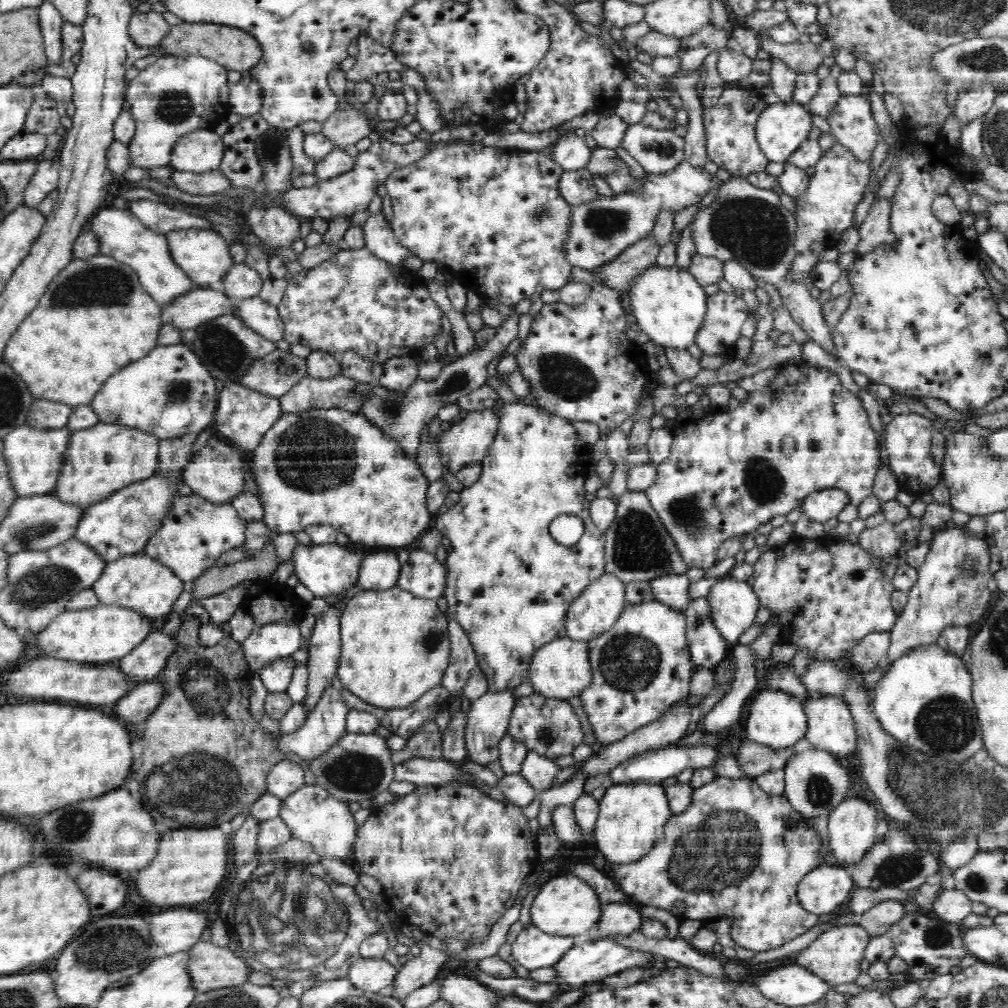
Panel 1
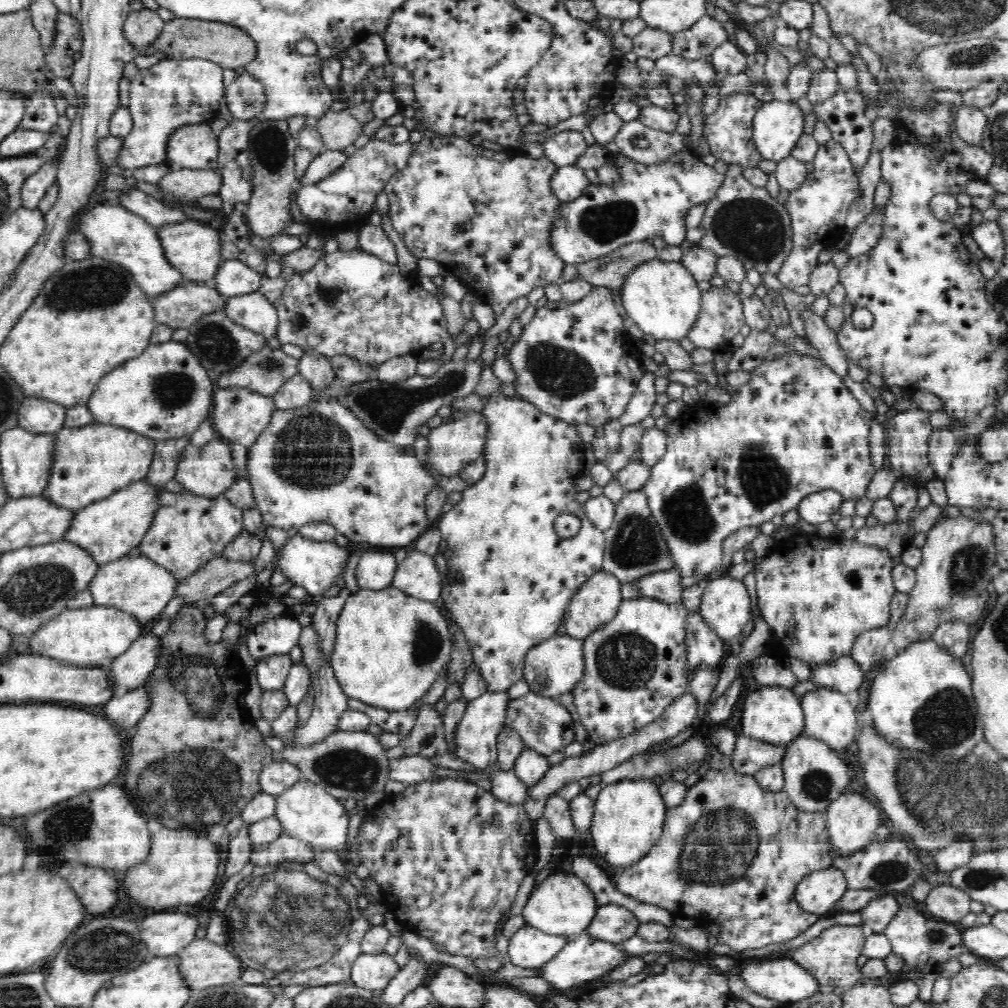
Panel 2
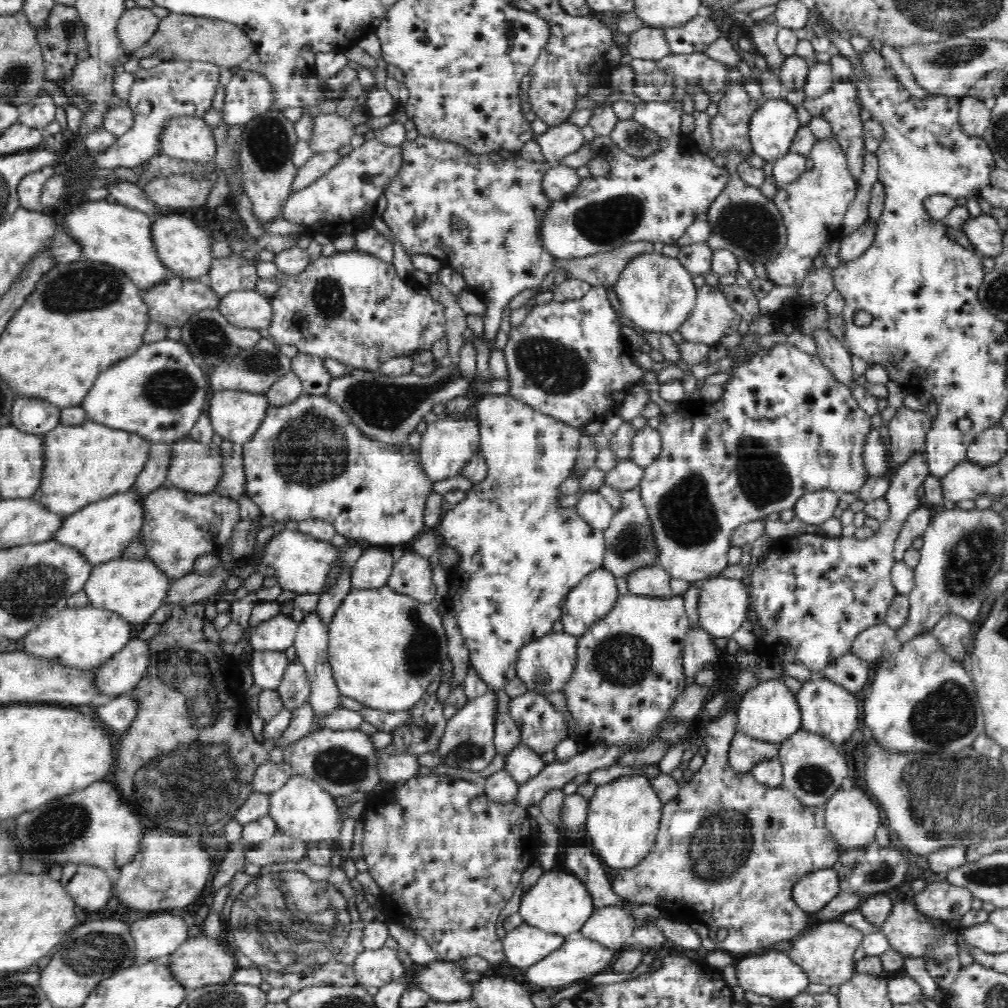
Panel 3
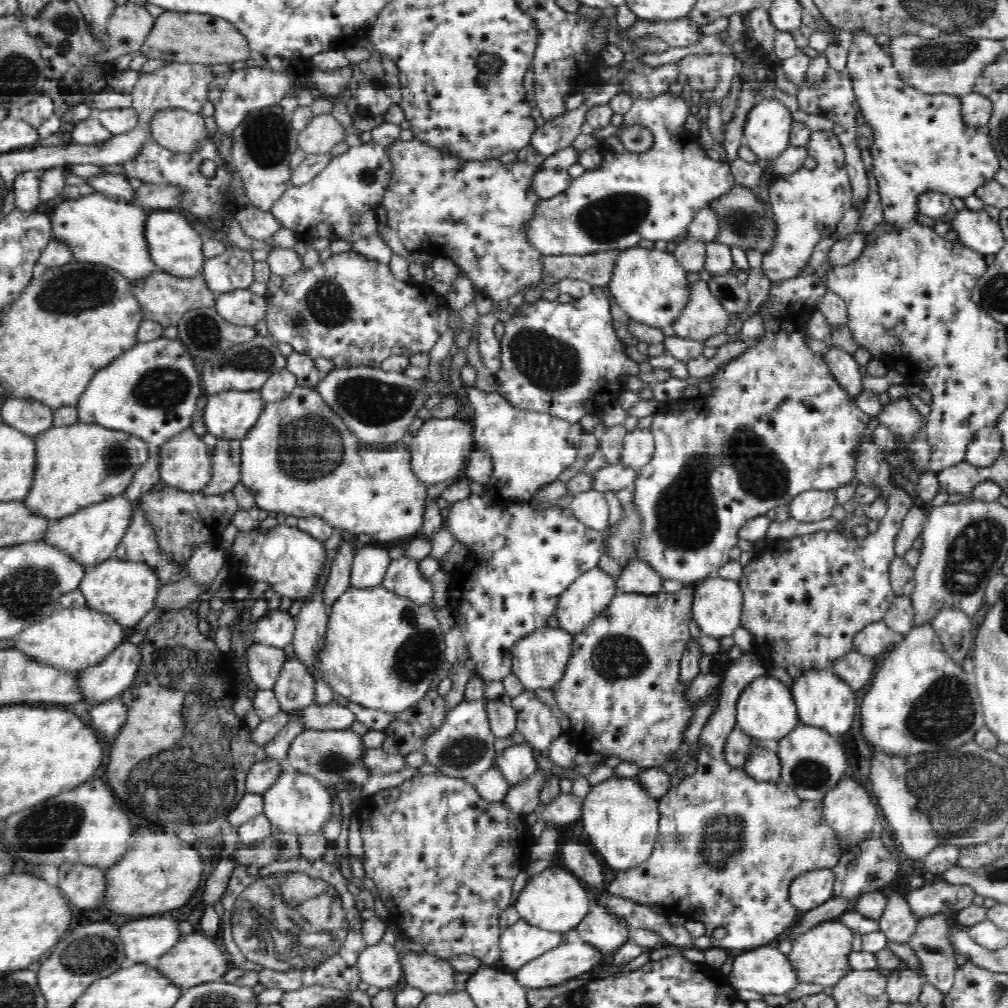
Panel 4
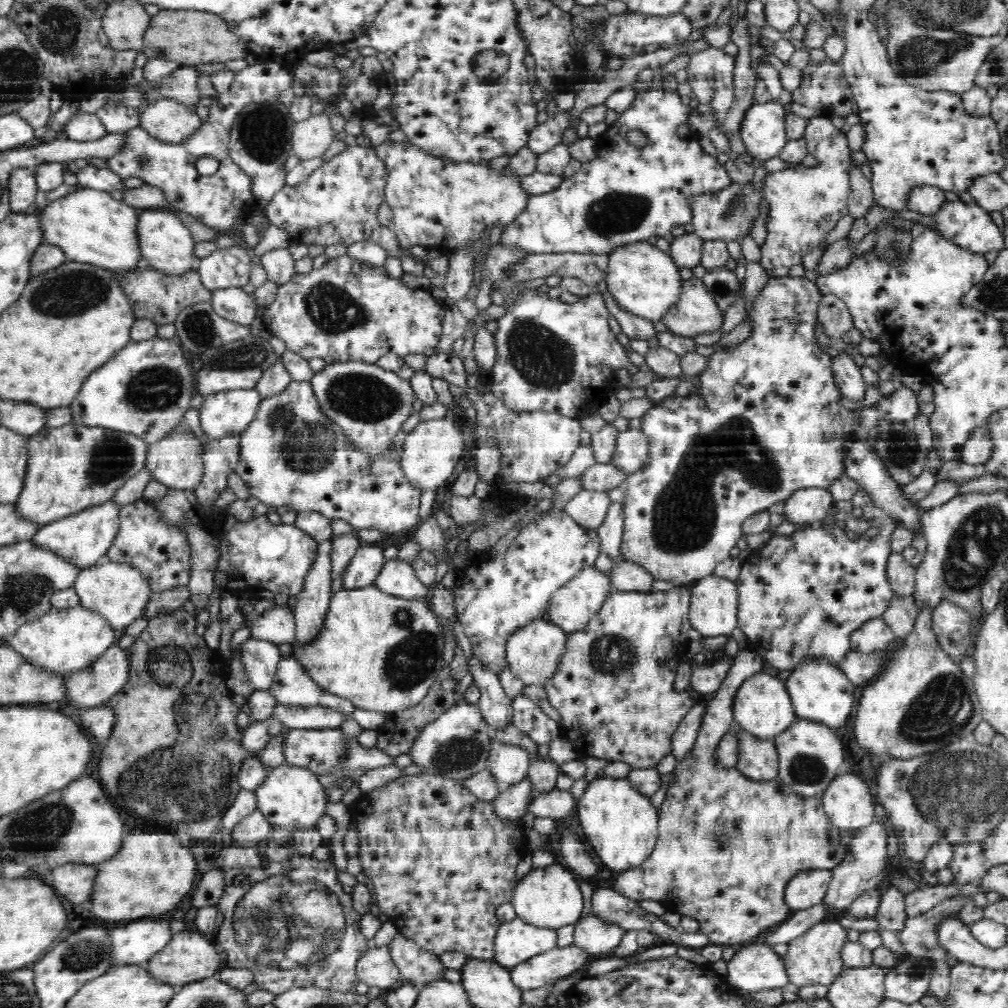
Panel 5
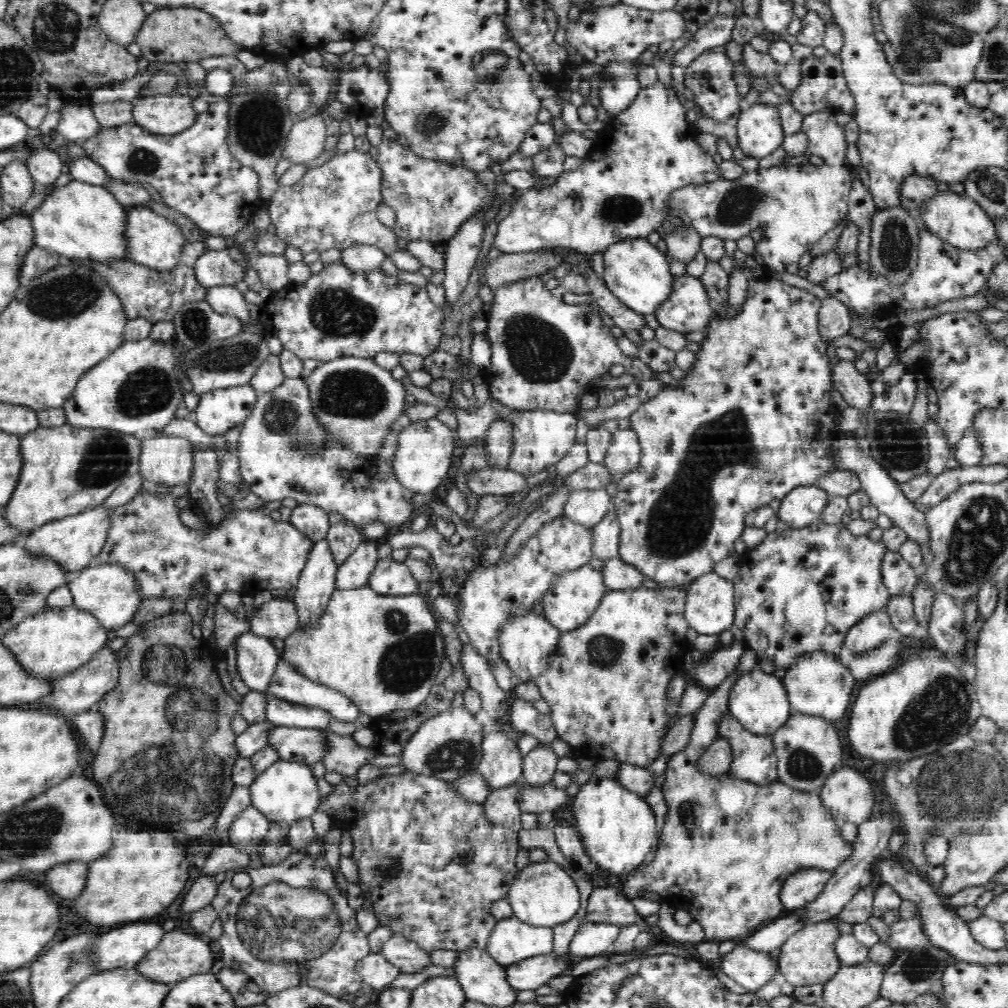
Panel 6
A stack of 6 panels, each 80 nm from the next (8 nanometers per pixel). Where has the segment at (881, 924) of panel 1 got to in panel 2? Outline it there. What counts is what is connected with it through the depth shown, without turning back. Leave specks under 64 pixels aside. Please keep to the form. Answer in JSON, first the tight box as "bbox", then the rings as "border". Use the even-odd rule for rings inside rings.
{"bbox":[860,895,900,934],"border":[[[886,895],[864,908],[860,916],[860,925],[867,934],[884,933],[900,909],[898,900],[893,895]]]}

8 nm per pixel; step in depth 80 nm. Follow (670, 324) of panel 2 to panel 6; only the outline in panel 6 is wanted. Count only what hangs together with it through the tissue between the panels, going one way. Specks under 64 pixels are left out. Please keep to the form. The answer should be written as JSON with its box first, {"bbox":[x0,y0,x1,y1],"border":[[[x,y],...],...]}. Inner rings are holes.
{"bbox":[604,239,675,314],"border":[[[647,239],[618,242],[604,253],[605,286],[619,302],[635,313],[656,314],[673,296],[675,278],[670,274],[670,258],[667,254],[662,254],[657,246],[650,244]]]}

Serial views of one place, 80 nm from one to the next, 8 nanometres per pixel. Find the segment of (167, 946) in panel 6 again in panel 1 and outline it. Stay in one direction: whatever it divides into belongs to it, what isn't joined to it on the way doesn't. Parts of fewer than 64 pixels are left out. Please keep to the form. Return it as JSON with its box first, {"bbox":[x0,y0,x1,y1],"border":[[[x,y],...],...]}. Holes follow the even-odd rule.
{"bbox":[189,941,252,994],"border":[[[202,941],[194,945],[191,948],[191,953],[193,957],[189,971],[193,978],[194,987],[199,994],[240,986],[248,981],[248,976],[252,972],[252,966],[249,965],[248,959],[238,955],[232,948],[218,947],[211,941]]]}

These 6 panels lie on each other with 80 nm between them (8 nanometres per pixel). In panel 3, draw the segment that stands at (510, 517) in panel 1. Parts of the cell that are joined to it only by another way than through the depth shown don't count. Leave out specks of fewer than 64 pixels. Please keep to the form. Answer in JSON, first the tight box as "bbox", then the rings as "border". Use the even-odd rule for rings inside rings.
{"bbox":[439,392,606,690],"border":[[[475,392],[475,406],[477,421],[480,423],[479,452],[486,459],[488,465],[488,474],[482,482],[474,484],[471,491],[466,492],[466,498],[455,507],[444,514],[444,518],[439,522],[439,534],[444,536],[447,546],[450,546],[460,553],[460,564],[456,566],[454,573],[454,582],[449,586],[448,595],[445,599],[448,606],[456,612],[456,618],[464,644],[469,650],[469,662],[472,668],[478,673],[478,676],[488,685],[489,690],[504,689],[509,680],[517,676],[518,653],[524,645],[530,641],[544,637],[552,631],[552,625],[556,620],[560,620],[563,606],[565,605],[568,592],[578,582],[584,580],[587,574],[593,570],[600,569],[603,566],[603,558],[606,552],[605,536],[602,530],[596,530],[589,523],[578,515],[576,508],[560,508],[556,506],[556,500],[560,498],[560,488],[562,482],[569,477],[570,470],[574,466],[579,452],[579,440],[583,435],[583,428],[573,427],[567,422],[562,422],[557,418],[547,414],[542,414],[533,407],[528,406],[518,398],[512,398],[510,395],[479,394]],[[548,512],[554,512],[550,517],[560,517],[562,520],[544,520]]]}

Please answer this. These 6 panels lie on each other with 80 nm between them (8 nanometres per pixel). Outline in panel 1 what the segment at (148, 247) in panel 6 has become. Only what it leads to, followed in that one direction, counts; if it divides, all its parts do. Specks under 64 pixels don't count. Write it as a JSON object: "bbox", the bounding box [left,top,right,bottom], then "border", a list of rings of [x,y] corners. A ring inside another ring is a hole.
{"bbox":[167,230,236,288],"border":[[[178,230],[167,235],[174,261],[190,278],[204,288],[221,288],[222,282],[236,268],[230,243],[210,230]]]}

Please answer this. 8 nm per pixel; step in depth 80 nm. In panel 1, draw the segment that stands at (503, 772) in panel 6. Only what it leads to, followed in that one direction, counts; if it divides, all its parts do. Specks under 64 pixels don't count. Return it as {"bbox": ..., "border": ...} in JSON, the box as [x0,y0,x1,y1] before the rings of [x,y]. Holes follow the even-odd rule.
{"bbox":[521,752,562,793],"border":[[[529,752],[524,766],[522,766],[521,776],[532,785],[532,787],[542,793],[554,786],[558,786],[558,776],[562,774],[562,767],[551,758],[546,758]]]}

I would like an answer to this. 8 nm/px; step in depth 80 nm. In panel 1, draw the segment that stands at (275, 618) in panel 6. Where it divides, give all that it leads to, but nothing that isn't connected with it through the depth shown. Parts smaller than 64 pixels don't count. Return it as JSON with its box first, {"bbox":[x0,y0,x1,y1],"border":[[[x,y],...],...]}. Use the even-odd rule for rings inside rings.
{"bbox":[243,624,303,673],"border":[[[269,624],[254,629],[244,640],[243,654],[252,673],[258,673],[271,662],[291,657],[303,648],[302,644],[296,625]]]}

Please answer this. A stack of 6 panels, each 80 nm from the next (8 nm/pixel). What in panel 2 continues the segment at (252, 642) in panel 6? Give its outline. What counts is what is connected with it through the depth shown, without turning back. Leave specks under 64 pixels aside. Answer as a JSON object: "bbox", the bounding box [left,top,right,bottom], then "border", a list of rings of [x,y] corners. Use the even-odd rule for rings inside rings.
{"bbox":[256,655,294,691],"border":[[[290,655],[270,657],[256,666],[257,679],[262,690],[277,691],[283,690],[285,682],[289,677],[289,670],[294,666]]]}

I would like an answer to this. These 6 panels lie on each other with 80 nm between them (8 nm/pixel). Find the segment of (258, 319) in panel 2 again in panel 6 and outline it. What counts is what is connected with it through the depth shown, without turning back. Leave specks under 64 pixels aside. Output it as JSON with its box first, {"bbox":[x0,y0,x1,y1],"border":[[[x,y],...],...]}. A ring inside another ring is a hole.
{"bbox":[204,286,250,324],"border":[[[234,286],[210,288],[204,301],[208,302],[210,307],[220,314],[232,315],[244,324],[250,322],[250,313],[245,296]]]}

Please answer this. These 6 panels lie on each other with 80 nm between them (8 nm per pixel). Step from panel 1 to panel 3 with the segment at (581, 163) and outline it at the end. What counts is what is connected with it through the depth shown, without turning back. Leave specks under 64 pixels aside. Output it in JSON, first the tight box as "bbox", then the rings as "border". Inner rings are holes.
{"bbox":[535,119,584,166],"border":[[[566,119],[560,124],[549,126],[544,133],[536,135],[535,140],[545,160],[555,166],[563,156],[582,147],[584,136],[576,123]]]}

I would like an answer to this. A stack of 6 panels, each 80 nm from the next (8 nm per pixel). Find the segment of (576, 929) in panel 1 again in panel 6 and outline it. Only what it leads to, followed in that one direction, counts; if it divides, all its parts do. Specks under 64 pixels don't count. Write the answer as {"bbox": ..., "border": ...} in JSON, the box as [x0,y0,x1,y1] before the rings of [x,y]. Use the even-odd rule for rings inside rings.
{"bbox":[506,859,580,928],"border":[[[552,859],[529,863],[518,870],[506,900],[510,903],[516,917],[532,926],[553,928],[562,922],[568,922],[580,910],[578,887],[562,865]]]}

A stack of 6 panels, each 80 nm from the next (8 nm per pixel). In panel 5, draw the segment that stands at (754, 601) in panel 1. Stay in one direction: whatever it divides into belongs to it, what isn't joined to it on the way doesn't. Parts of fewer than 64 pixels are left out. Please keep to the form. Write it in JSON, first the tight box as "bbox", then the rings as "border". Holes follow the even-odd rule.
{"bbox":[689,574,738,637],"border":[[[714,574],[690,585],[689,619],[704,637],[730,635],[737,627],[738,593],[735,581]]]}

